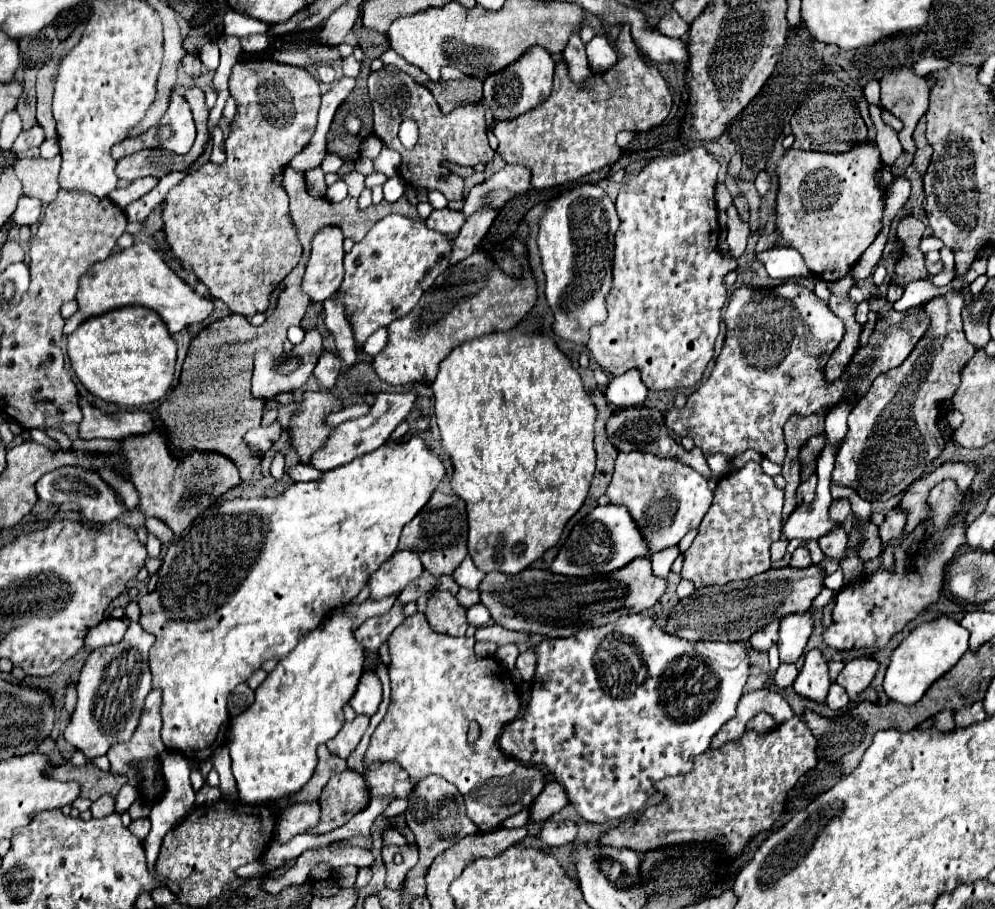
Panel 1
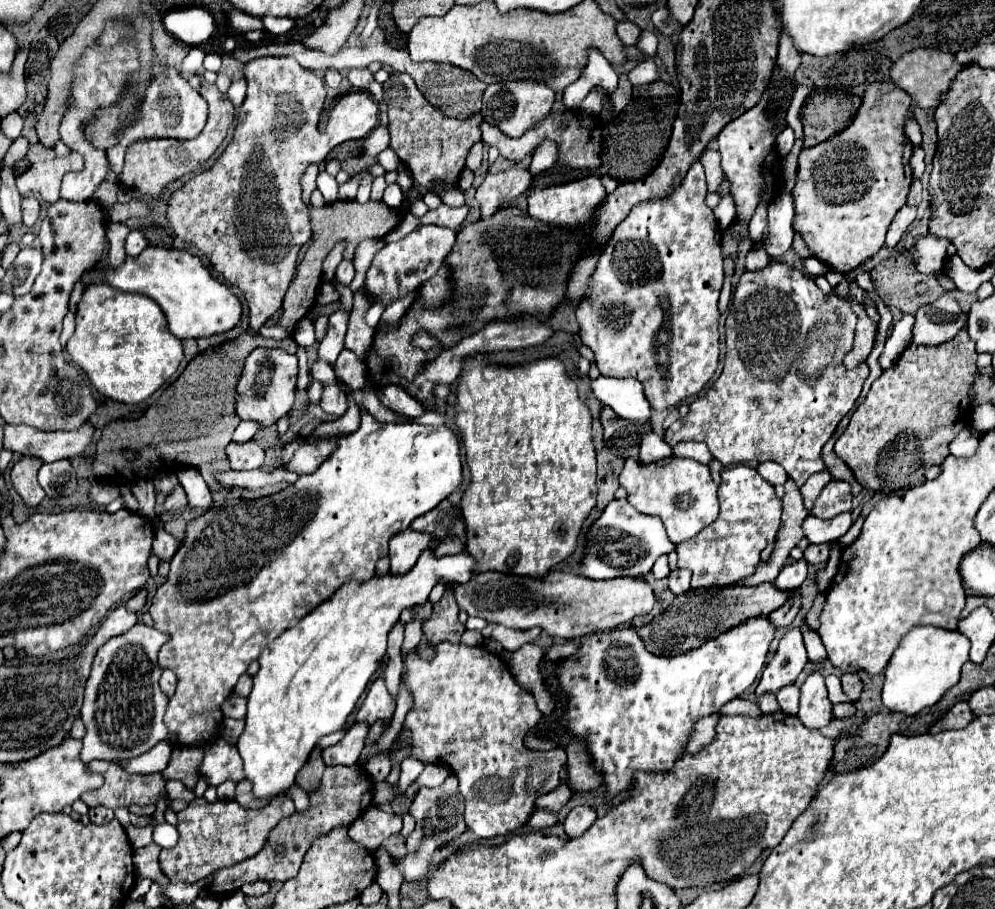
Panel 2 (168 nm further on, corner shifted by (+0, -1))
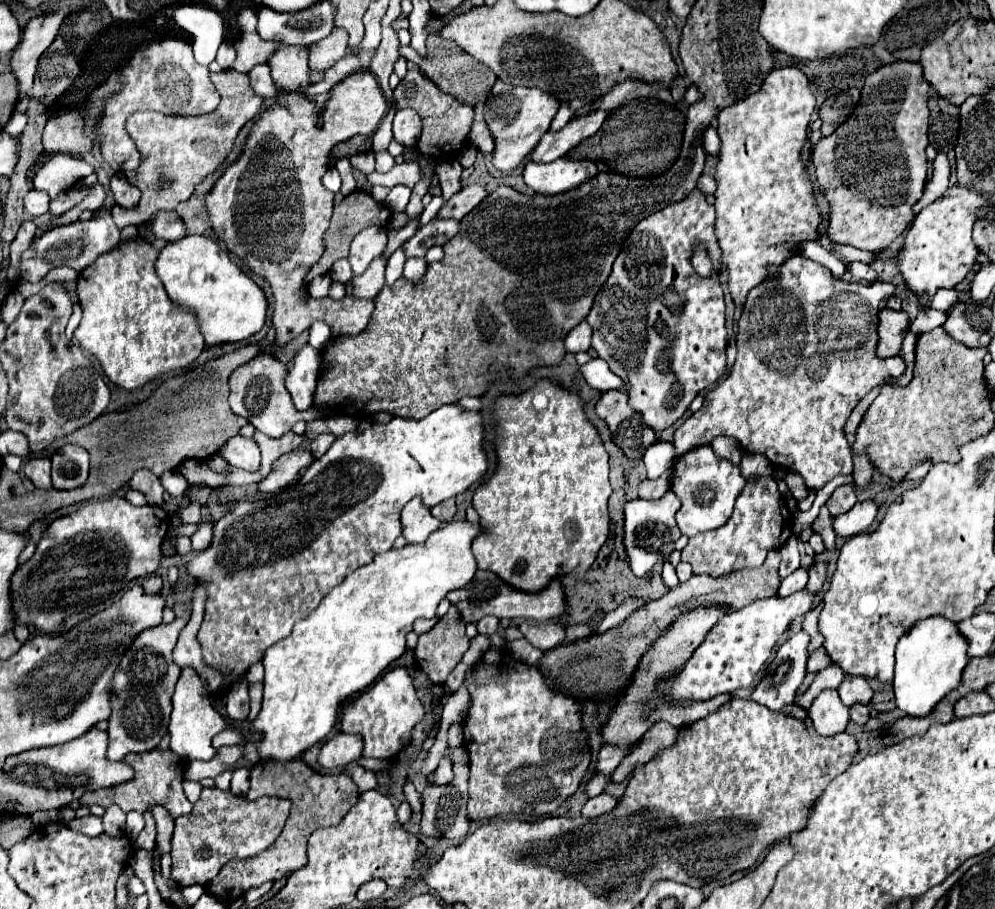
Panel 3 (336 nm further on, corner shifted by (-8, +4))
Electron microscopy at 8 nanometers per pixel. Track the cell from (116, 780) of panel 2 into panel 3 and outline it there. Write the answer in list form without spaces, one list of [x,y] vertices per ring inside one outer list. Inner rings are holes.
[[[167,736],[161,740],[161,744],[151,750],[151,752],[143,752],[143,754],[131,754],[123,758],[125,764],[131,764],[135,770],[135,776],[123,784],[111,786],[111,788],[99,788],[99,790],[91,790],[85,792],[81,796],[83,806],[91,806],[91,804],[99,804],[99,806],[109,806],[109,804],[117,804],[123,812],[129,810],[137,810],[137,812],[145,812],[155,804],[161,804],[173,818],[185,816],[187,812],[193,810],[193,804],[185,798],[183,788],[181,788],[181,770],[183,770],[183,762],[179,756],[175,756],[169,750],[167,744]]]

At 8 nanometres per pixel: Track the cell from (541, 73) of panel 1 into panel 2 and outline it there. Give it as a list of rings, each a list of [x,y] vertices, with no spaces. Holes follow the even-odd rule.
[[[503,81],[493,83],[485,89],[481,115],[487,123],[499,127],[507,137],[521,137],[527,129],[545,119],[553,107],[555,93],[547,85],[539,85],[535,81]]]

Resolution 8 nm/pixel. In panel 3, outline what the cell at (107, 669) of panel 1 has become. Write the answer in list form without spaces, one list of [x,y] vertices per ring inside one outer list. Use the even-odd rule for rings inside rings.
[[[181,614],[181,618],[175,618],[169,624],[147,628],[133,640],[133,644],[123,654],[119,668],[111,678],[111,716],[107,720],[109,760],[123,760],[123,756],[131,752],[149,752],[167,734],[167,724],[173,708],[171,696],[181,674],[171,658],[171,650],[185,624],[187,614]]]

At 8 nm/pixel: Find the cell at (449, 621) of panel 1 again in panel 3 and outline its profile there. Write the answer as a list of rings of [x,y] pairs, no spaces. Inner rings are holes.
[[[455,606],[425,634],[419,634],[415,658],[431,682],[443,684],[469,648],[465,622]]]

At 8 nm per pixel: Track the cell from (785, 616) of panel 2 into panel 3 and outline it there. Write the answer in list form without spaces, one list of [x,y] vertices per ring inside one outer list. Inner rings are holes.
[[[815,562],[809,568],[809,582],[807,582],[807,592],[819,592],[821,586],[825,582],[825,564],[823,562]]]

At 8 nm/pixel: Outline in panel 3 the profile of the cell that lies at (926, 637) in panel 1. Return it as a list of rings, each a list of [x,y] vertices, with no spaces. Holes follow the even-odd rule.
[[[929,616],[925,620],[919,620],[911,630],[905,632],[905,636],[897,644],[895,652],[895,700],[897,708],[909,716],[923,718],[931,714],[931,710],[937,706],[937,702],[959,688],[963,670],[967,666],[967,640],[959,636],[957,624],[943,618],[943,616]]]

